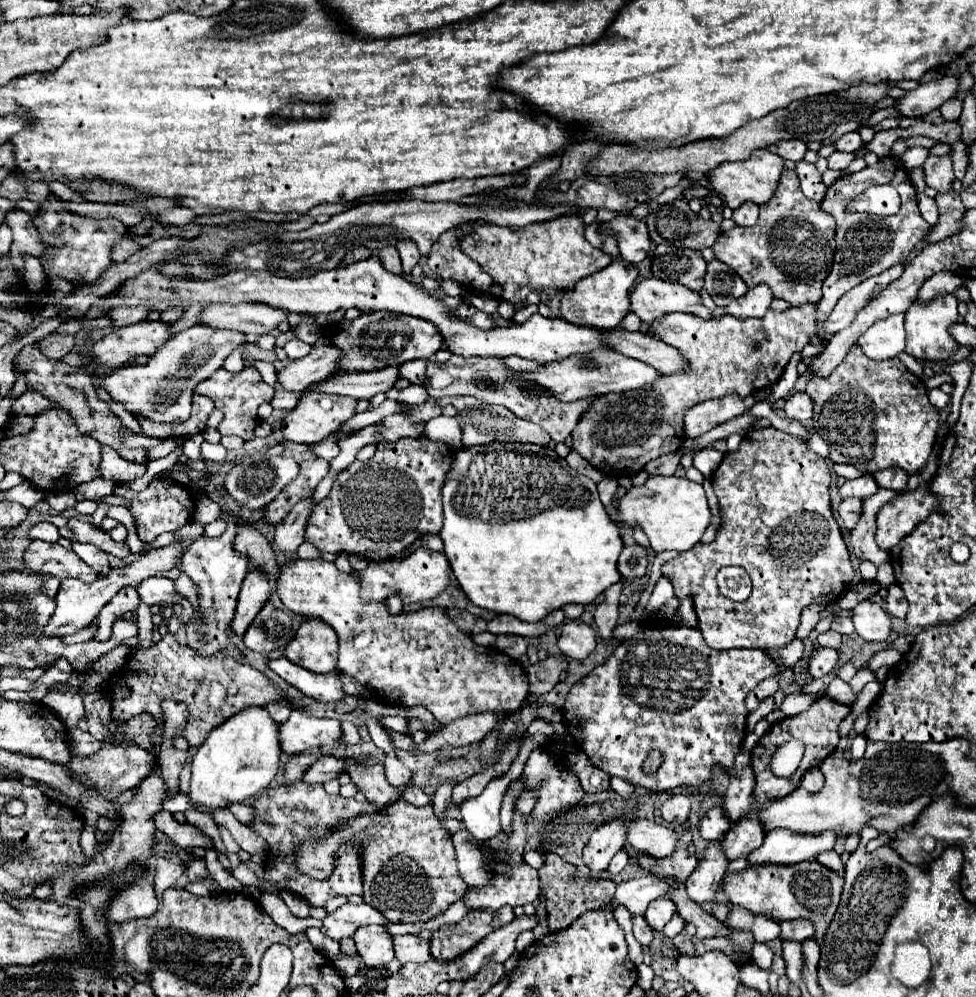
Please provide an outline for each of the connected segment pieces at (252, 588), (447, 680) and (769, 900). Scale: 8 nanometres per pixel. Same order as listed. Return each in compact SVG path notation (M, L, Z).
M249 570L239 598L237 598L237 608L235 608L235 616L231 622L231 634L237 638L243 638L245 630L249 628L249 624L253 622L253 618L257 616L257 612L265 606L265 602L269 600L269 594L273 590L273 584L257 570Z
M293 560L281 568L277 578L277 594L281 602L295 614L317 616L325 620L339 636L337 670L361 682L379 704L385 706L423 706L441 724L481 712L517 712L527 694L527 674L513 658L495 648L477 646L471 634L463 632L447 614L447 608L421 608L415 612L391 614L385 602L361 598L361 582L355 572L339 572L335 564L325 560Z
M799 862L799 866L761 866L761 870L741 870L723 880L723 892L731 904L747 908L755 914L773 918L777 922L803 918L815 926L817 944L823 942L825 932L833 920L839 906L839 896L843 890L843 876L829 870L821 862Z

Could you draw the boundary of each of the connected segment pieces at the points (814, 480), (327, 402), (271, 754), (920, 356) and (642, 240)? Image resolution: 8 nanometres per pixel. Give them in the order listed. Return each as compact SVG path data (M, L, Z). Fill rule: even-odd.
M769 426L763 430L747 432L739 450L725 454L711 482L723 514L723 522L717 530L715 540L711 544L697 544L695 548L681 552L677 558L663 564L663 574L675 586L677 598L693 596L699 628L711 648L757 648L765 652L779 650L795 638L799 616L805 606L813 602L835 602L851 586L853 580L849 552L829 506L829 462L827 458L821 458L805 448L805 442L799 436L791 436ZM721 566L741 566L747 570L753 580L753 592L749 600L733 602L721 596L715 582Z
M305 392L299 398L299 404L287 414L287 418L281 422L281 432L285 440L301 442L301 444L313 444L321 442L329 434L333 434L343 422L347 422L353 416L353 410L358 400L349 396L335 396L335 394L319 394L319 392Z
M249 706L209 732L193 754L189 796L201 812L223 808L227 802L243 802L263 792L273 780L281 758L279 724L263 706Z
M953 294L935 298L929 302L929 306L921 306L919 302L913 302L913 306L905 312L905 332L907 332L907 346L905 352L911 354L917 360L933 360L933 362L947 362L953 358L959 350L957 340L949 334L949 328L957 324L959 312L957 312L957 300Z
M631 214L619 216L609 222L613 234L617 234L619 254L627 264L637 266L649 252L651 240L645 226L645 220L637 220Z

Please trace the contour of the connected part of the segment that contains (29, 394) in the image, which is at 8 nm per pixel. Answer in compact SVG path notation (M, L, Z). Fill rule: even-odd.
M27 390L25 394L21 394L13 406L11 406L11 416L23 416L23 414L29 414L29 416L37 416L39 412L45 412L47 408L53 408L53 400L45 398L41 392L37 390Z

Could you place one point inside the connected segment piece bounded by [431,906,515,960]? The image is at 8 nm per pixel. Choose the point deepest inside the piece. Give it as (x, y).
(446, 943)

